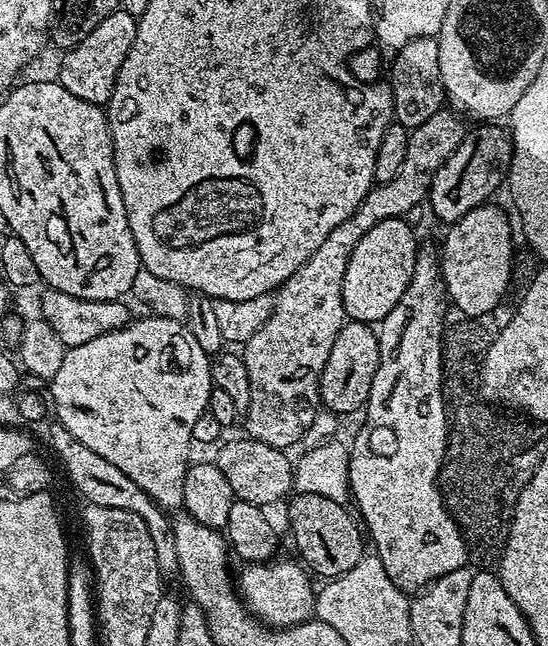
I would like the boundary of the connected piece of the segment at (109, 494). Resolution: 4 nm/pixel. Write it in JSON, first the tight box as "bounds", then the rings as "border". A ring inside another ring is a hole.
{"bounds":[46,427,180,581],"border":[[[64,427],[60,436],[46,436],[46,442],[52,448],[64,470],[74,486],[75,490],[83,497],[87,504],[96,506],[107,506],[110,509],[130,510],[131,513],[138,514],[146,522],[150,530],[154,543],[154,554],[157,555],[157,567],[161,581],[177,581],[180,575],[178,566],[177,546],[174,545],[171,519],[167,519],[164,510],[152,500],[145,491],[123,474],[122,470],[107,462],[106,458],[101,458],[90,450],[88,446],[83,446]]]}

